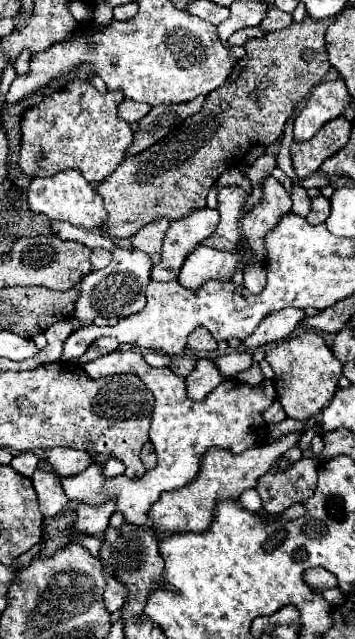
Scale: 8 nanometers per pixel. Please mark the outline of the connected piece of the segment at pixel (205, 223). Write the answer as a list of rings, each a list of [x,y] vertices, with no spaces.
[[[210,207],[190,211],[188,217],[172,221],[164,237],[162,261],[160,265],[152,267],[152,279],[154,281],[176,279],[184,265],[184,259],[192,251],[196,251],[196,247],[202,245],[210,235],[214,235],[218,221],[220,221],[218,209]]]

